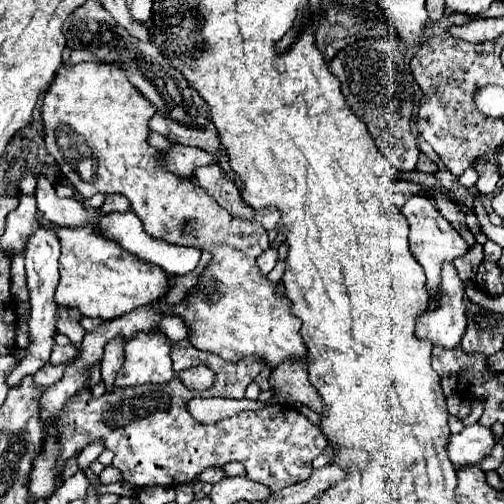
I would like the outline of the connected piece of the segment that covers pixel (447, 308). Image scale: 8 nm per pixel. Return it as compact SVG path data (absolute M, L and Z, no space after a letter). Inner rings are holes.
M453 265L443 267L439 307L433 313L421 315L417 323L417 337L443 349L455 349L461 345L461 337L467 331L465 309L465 283L459 279Z

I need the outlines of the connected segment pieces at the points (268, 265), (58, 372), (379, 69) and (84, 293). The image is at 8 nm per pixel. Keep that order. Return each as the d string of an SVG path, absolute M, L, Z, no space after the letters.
M273 245L273 247L269 247L269 249L259 257L259 269L261 269L263 273L269 273L269 271L275 267L275 263L277 263L277 247Z
M47 361L47 363L33 375L33 379L35 379L35 383L39 383L41 387L51 387L53 383L57 383L57 381L63 377L67 365L69 365L67 361L59 363L59 365L51 365L51 363Z
M363 39L351 43L329 61L329 69L341 81L341 93L351 111L365 121L383 155L399 171L413 171L417 167L419 149L411 131L411 121L413 113L419 109L419 87L397 43L393 39Z
M57 227L57 237L61 241L61 279L55 291L57 305L75 307L85 317L111 321L137 307L155 303L171 287L167 281L167 273L161 267L139 263L139 259L133 259L127 251L121 251L117 243L97 237L91 227Z

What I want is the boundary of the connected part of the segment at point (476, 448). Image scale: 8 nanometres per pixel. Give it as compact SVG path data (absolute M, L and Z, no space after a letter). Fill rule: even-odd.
M475 423L465 427L461 433L451 435L449 439L449 459L455 465L481 463L497 445L497 439L491 429Z

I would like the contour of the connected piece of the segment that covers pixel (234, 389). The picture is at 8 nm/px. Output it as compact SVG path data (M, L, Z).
M189 339L185 341L177 341L173 351L173 367L175 371L185 371L197 365L207 365L215 375L215 383L207 389L207 391L193 391L187 385L183 385L181 379L173 379L169 383L161 383L161 385L141 385L141 387L113 387L111 393L101 395L99 399L91 395L91 391L81 389L75 397L71 397L63 411L57 413L57 417L53 421L53 427L57 431L57 445L59 445L59 455L57 455L57 467L63 469L65 463L79 453L85 445L93 443L93 441L103 441L105 449L113 451L113 467L121 471L123 481L129 483L131 487L139 489L139 487L155 487L155 485L163 485L163 487L175 487L187 481L193 481L203 469L207 467L223 467L231 461L239 461L245 465L247 475L251 481L257 483L265 483L267 487L271 487L273 491L281 491L293 483L305 481L311 475L311 461L325 449L327 439L321 433L319 427L315 427L303 413L295 411L293 407L287 405L267 405L259 411L241 411L235 417L217 421L213 425L203 425L199 421L195 421L185 405L189 399L193 397L231 397L231 399L243 399L245 397L245 389L249 385L249 379L255 379L263 367L261 363L253 363L253 359L241 359L241 363L225 363L223 359L217 359L217 355L213 353L205 353L199 351L197 347L193 347L189 343Z

